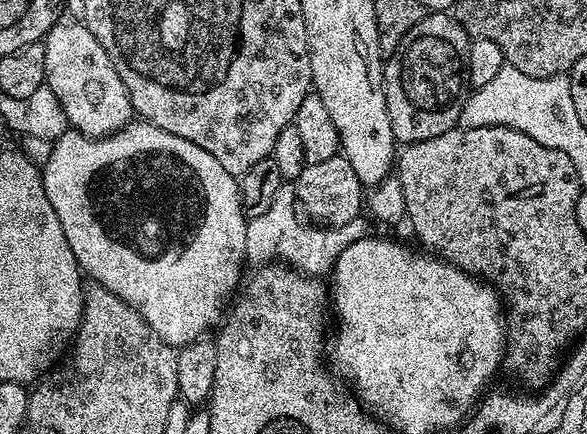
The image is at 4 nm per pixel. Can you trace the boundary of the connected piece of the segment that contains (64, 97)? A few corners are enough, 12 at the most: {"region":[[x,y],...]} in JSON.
{"region":[[82,22],[44,37],[44,82],[83,136],[134,113],[110,54]]}

